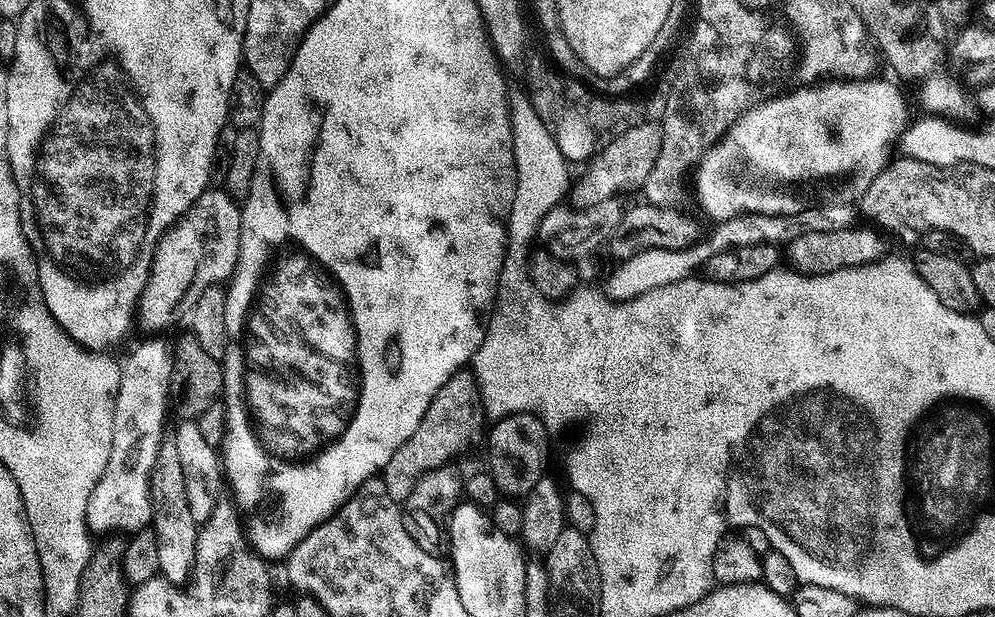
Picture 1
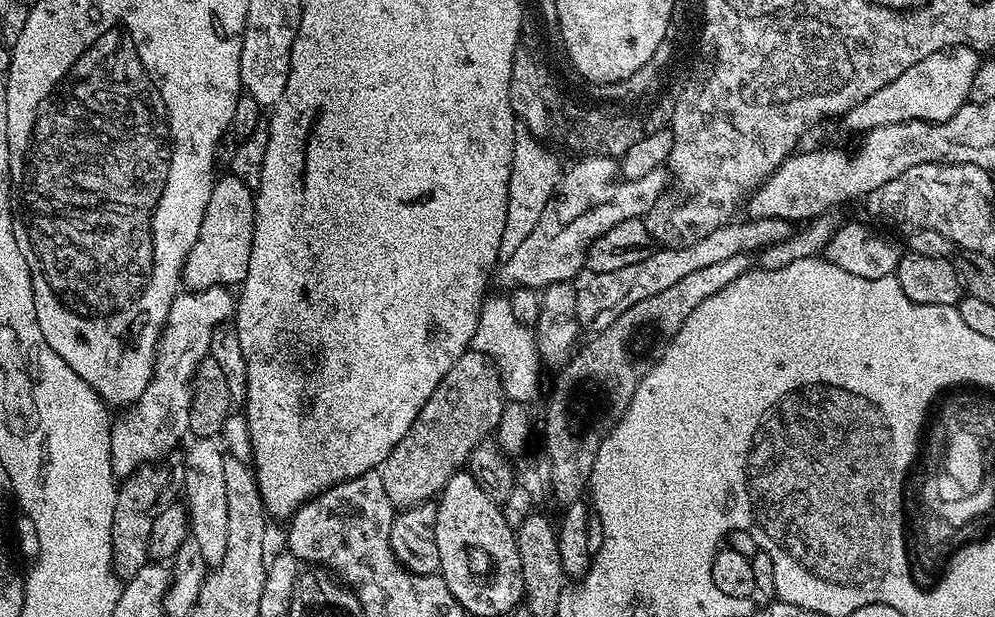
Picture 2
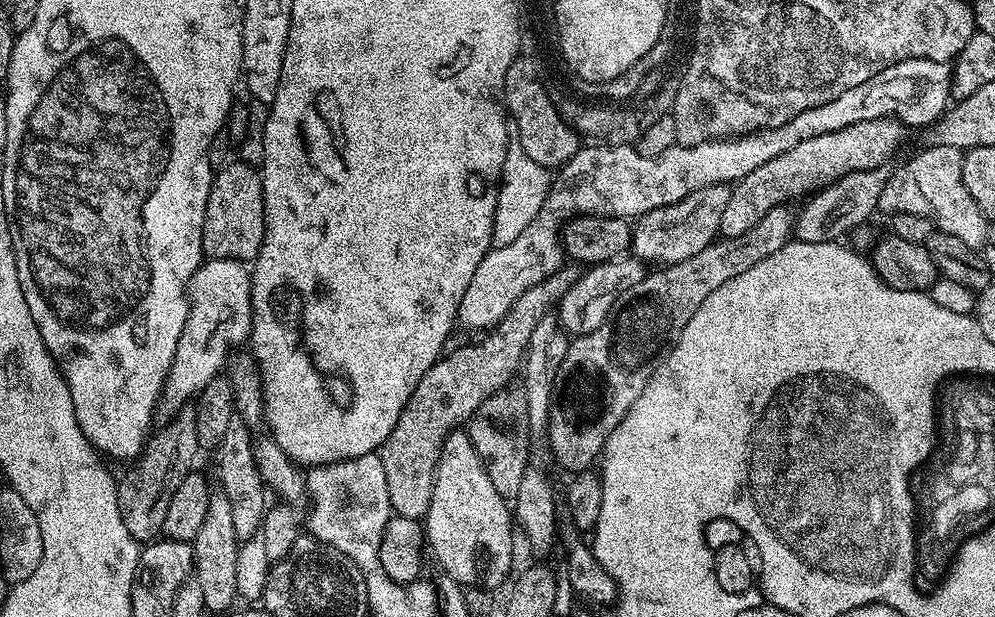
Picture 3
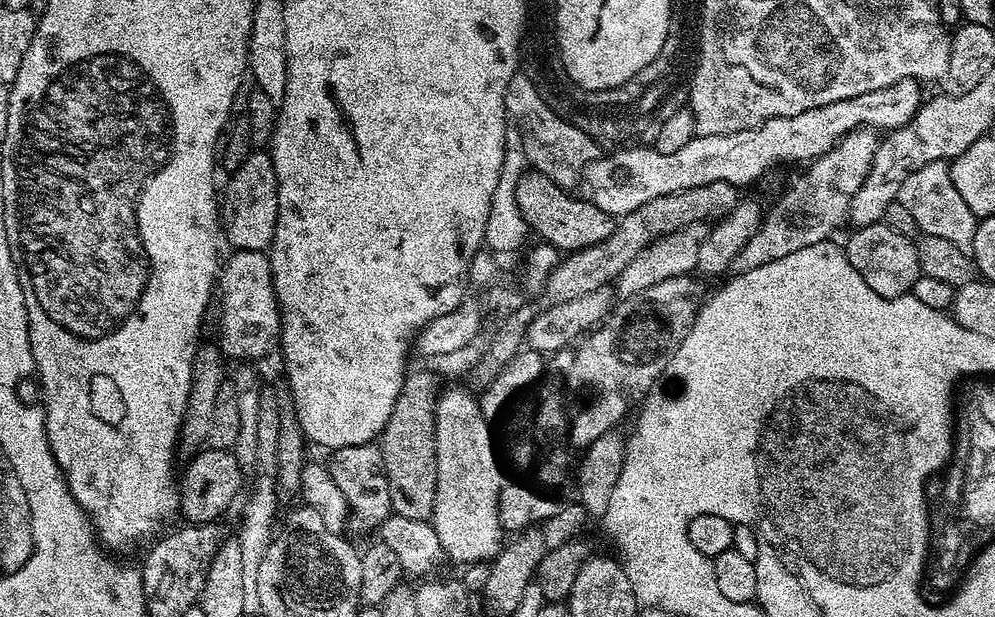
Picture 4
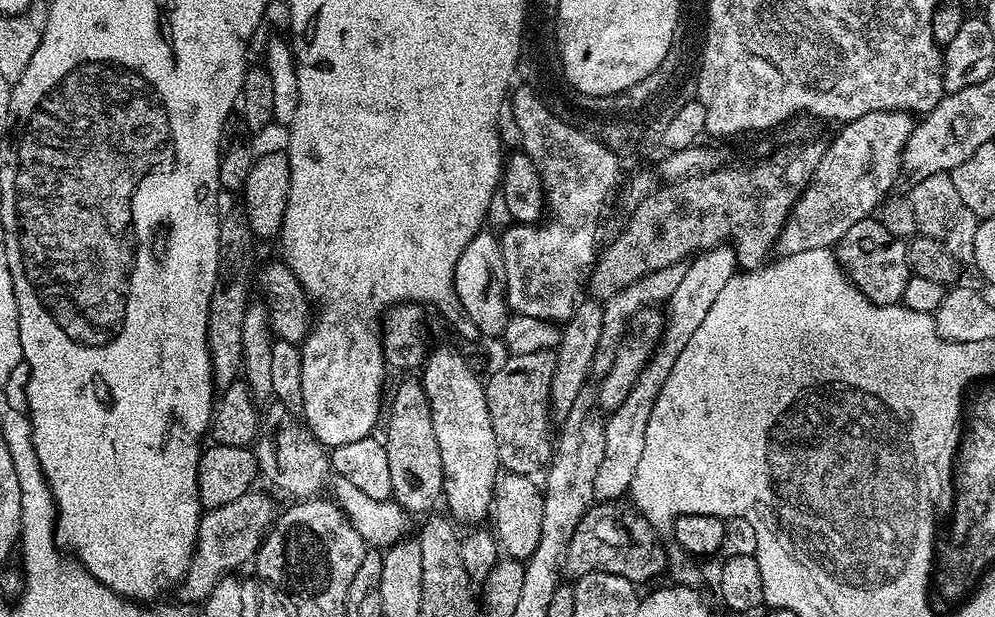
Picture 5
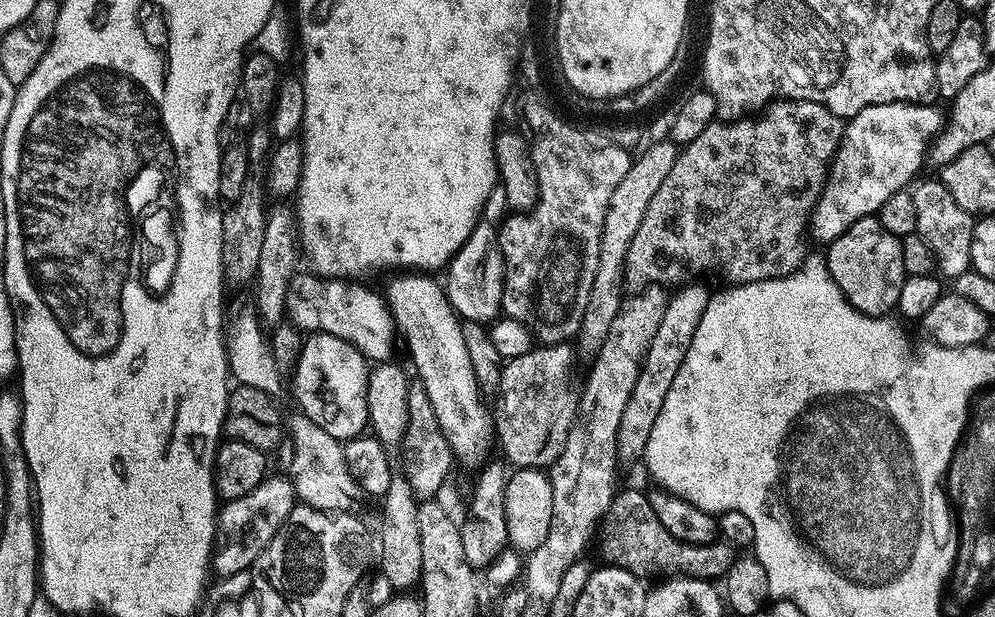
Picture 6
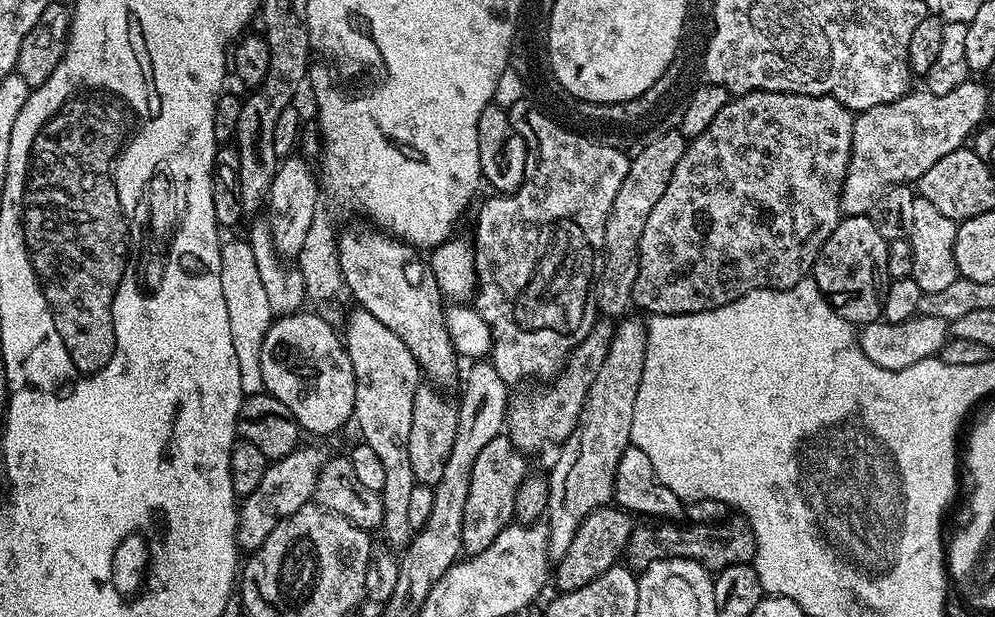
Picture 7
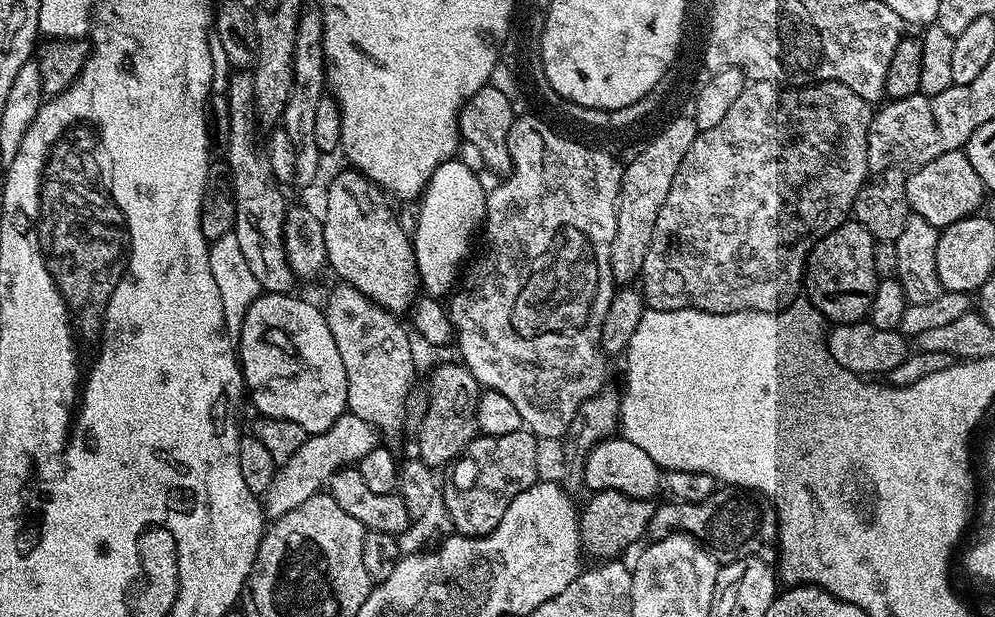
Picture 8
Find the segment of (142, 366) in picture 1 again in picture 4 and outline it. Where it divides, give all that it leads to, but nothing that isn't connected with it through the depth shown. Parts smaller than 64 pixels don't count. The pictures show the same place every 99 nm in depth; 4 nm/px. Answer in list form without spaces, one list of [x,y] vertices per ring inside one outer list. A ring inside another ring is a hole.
[[[239,250],[233,251],[231,254],[233,256],[229,260],[227,257],[226,263],[218,272],[218,300],[220,296],[220,341],[218,341],[218,344],[225,357],[232,359],[233,356],[236,362],[240,362],[245,358],[252,358],[248,356],[260,356],[263,352],[268,352],[271,348],[275,349],[277,347],[280,338],[280,306],[276,302],[276,291],[272,281],[272,263],[268,261],[267,255],[264,252],[241,252]]]

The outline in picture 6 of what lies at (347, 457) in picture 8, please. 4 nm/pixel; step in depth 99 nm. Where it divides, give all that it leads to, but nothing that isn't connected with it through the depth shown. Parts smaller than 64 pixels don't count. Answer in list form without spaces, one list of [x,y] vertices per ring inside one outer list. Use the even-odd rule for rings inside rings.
[[[269,475],[253,492],[237,500],[227,501],[219,509],[215,543],[218,551],[214,556],[215,575],[216,572],[220,576],[236,576],[239,572],[247,573],[252,565],[256,563],[256,559],[262,554],[262,550],[266,550],[270,538],[274,538],[276,531],[283,526],[285,518],[292,513],[293,508],[298,503],[295,483],[287,475],[284,476]]]

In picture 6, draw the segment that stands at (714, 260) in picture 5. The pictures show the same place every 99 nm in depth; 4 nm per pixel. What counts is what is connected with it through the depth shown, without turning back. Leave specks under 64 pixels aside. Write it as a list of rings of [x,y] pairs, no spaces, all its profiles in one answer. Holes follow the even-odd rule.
[[[692,282],[681,287],[674,296],[667,301],[662,322],[658,325],[658,332],[649,344],[649,350],[641,363],[638,380],[634,390],[630,393],[630,400],[626,403],[626,410],[622,413],[622,422],[617,432],[617,454],[621,461],[639,461],[644,454],[644,447],[650,436],[650,429],[654,426],[654,418],[662,408],[662,402],[678,374],[681,362],[684,361],[686,350],[692,341],[694,330],[702,318],[710,299],[710,292],[699,288],[699,283]]]

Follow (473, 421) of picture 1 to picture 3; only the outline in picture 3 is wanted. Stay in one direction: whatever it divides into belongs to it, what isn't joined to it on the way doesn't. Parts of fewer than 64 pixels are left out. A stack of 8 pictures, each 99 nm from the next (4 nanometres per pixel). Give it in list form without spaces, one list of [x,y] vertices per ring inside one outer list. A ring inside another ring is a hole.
[[[565,263],[556,273],[542,279],[536,286],[530,286],[510,306],[509,312],[479,337],[481,340],[441,355],[436,364],[422,374],[418,386],[414,386],[414,394],[410,394],[402,414],[392,421],[390,434],[384,437],[384,444],[378,449],[382,470],[386,470],[386,490],[395,515],[411,520],[427,517],[436,467],[446,438],[467,425],[486,398],[513,383],[512,375],[521,371],[534,326],[538,326],[538,322],[542,322],[542,318],[559,305],[566,290],[570,290],[581,275],[581,265]]]

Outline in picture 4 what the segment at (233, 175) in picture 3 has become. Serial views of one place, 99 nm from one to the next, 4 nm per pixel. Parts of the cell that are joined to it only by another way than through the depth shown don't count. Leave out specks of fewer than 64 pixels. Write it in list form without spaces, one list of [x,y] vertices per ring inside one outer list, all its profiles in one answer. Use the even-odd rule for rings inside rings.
[[[264,150],[253,151],[243,162],[237,164],[228,185],[222,188],[222,203],[219,205],[222,236],[241,252],[264,252],[271,249],[274,230],[278,222],[278,178],[274,174],[274,162],[271,155]]]

